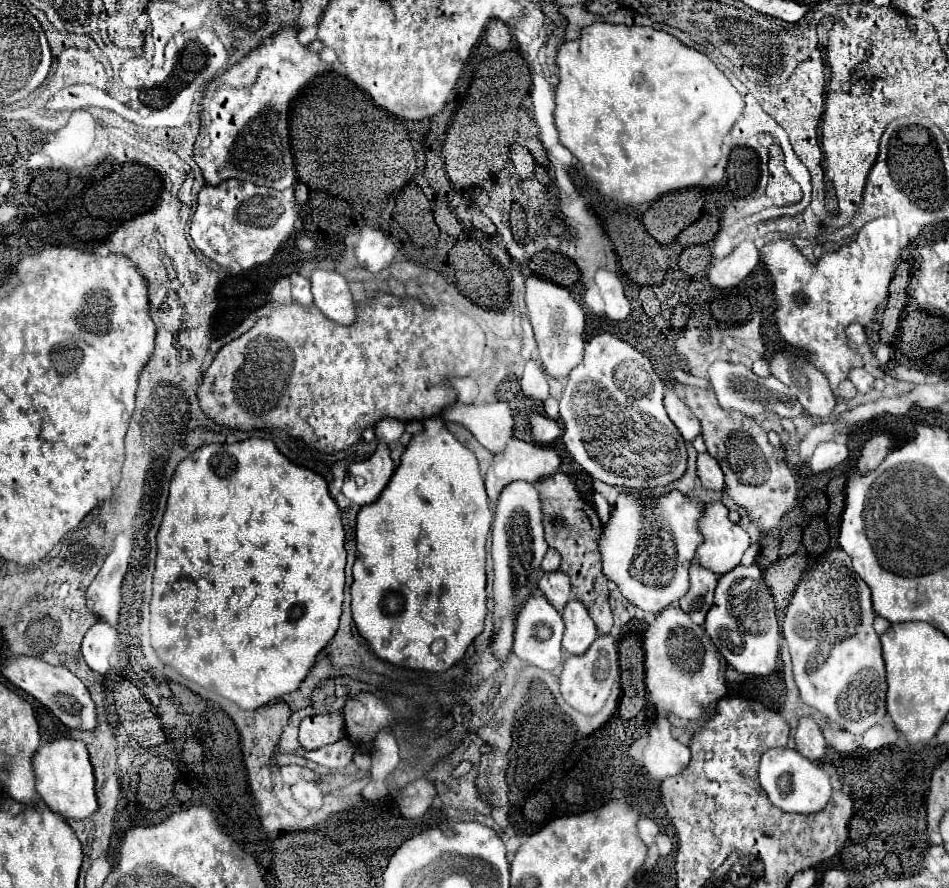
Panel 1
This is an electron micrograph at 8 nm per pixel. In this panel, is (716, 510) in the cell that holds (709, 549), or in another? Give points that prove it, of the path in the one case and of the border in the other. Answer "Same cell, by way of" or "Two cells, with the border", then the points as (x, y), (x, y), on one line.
Same cell, by way of (716, 532)

